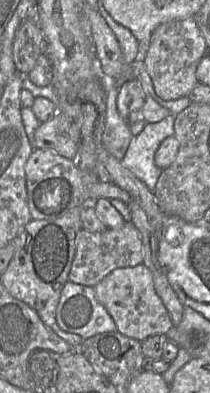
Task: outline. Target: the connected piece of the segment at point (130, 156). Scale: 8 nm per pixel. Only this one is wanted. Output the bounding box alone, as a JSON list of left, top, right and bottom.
[121,115,175,192]

